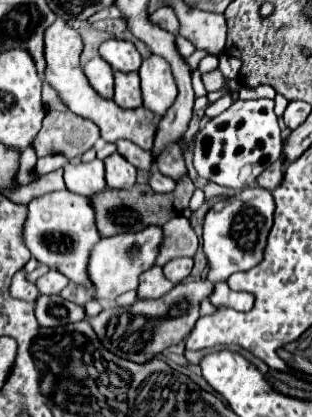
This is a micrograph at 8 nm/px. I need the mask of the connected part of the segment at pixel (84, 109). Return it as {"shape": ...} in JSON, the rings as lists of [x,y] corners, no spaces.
{"shape":[[[57,18],[45,30],[45,50],[43,50],[45,62],[47,62],[45,80],[57,90],[59,98],[67,104],[67,108],[71,112],[75,112],[77,116],[89,118],[89,120],[93,120],[99,126],[101,138],[105,142],[117,142],[119,138],[125,138],[125,140],[131,140],[133,144],[137,144],[143,150],[151,150],[153,138],[155,138],[155,132],[157,132],[157,124],[155,124],[157,116],[151,110],[143,108],[143,106],[135,108],[135,110],[123,110],[113,100],[101,98],[89,86],[89,82],[87,82],[87,78],[85,78],[85,74],[81,70],[81,64],[79,64],[81,50],[83,50],[81,36],[63,18]]]}

